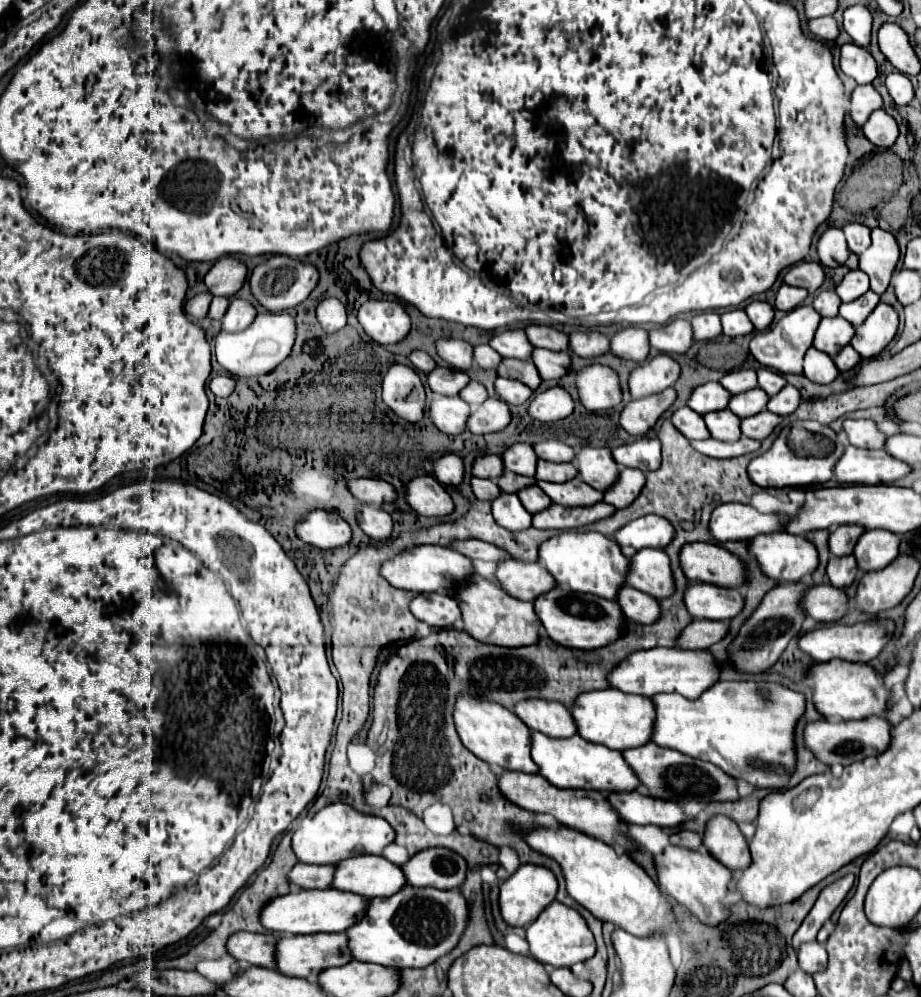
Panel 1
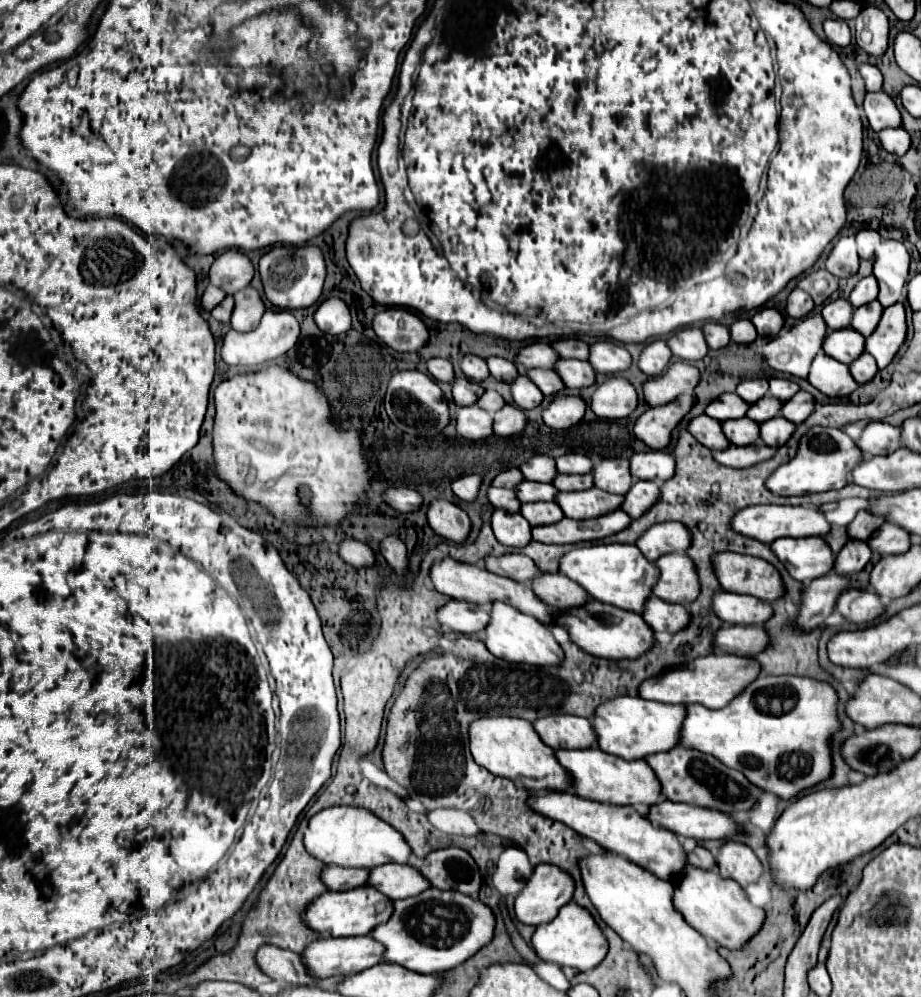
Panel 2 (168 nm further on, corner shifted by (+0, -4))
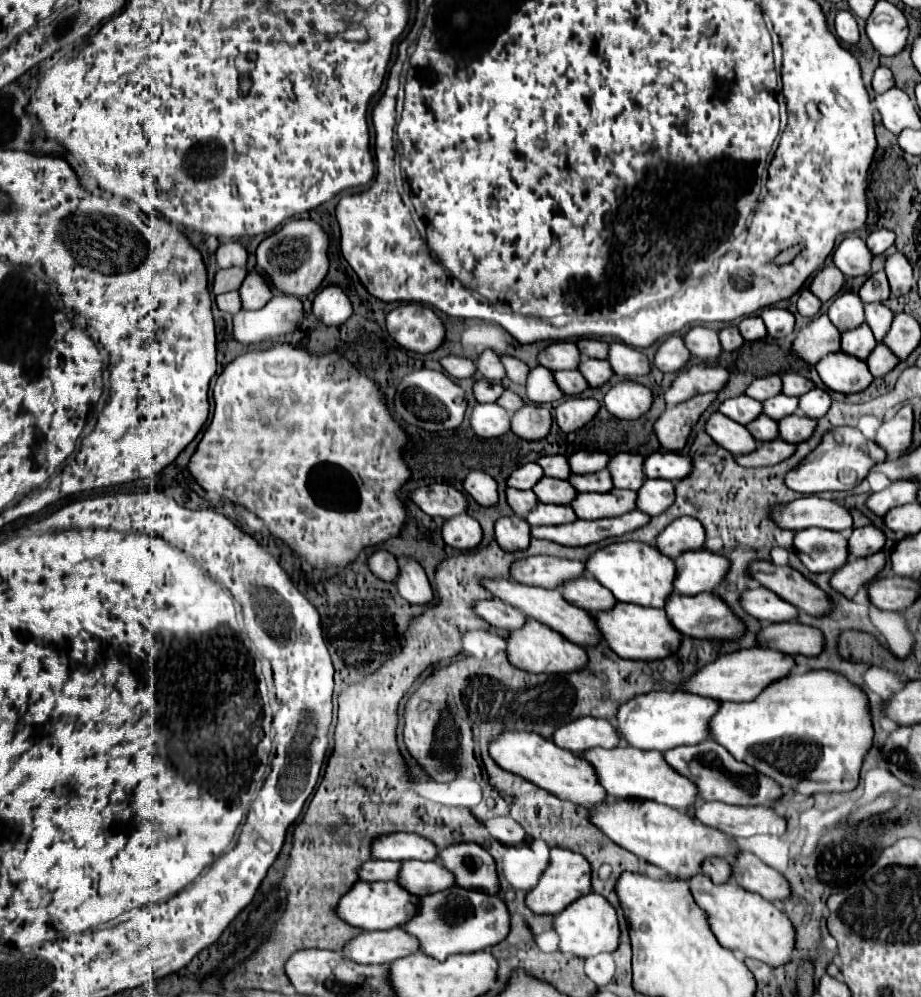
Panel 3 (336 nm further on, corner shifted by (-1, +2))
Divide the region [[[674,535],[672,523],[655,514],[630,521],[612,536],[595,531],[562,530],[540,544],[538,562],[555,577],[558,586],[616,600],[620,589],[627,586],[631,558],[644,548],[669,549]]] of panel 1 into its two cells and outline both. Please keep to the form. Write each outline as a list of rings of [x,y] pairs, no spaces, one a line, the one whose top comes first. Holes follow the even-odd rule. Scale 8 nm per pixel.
[[[650,514],[630,521],[612,539],[621,546],[623,554],[632,558],[644,548],[669,549],[674,535],[675,529],[668,519]]]
[[[562,530],[548,541],[542,542],[538,562],[555,577],[558,586],[609,600],[616,600],[620,589],[627,586],[631,567],[631,558],[621,552],[621,546],[612,536],[595,531],[581,533],[578,530]]]

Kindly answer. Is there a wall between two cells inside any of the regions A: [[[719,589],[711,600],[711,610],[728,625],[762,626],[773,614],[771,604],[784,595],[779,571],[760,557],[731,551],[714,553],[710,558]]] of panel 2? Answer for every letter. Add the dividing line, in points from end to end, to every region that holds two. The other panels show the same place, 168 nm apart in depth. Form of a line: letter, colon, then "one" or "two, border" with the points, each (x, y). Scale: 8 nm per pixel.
A: two, border (719, 589), (750, 594), (756, 598), (766, 600), (770, 604)

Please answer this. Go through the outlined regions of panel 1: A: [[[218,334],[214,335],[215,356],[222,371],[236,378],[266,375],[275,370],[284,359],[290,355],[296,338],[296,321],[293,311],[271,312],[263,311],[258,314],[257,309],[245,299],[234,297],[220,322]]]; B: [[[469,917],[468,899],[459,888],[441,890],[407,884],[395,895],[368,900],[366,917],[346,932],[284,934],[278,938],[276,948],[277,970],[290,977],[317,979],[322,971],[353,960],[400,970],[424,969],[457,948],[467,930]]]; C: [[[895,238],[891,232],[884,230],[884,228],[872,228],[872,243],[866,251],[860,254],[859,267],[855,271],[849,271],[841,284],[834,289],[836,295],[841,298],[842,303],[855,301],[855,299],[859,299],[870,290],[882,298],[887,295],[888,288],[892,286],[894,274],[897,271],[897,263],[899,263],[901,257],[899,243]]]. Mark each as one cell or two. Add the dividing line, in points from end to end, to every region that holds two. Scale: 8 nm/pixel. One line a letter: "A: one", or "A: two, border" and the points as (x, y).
A: two, border (258, 314), (254, 317), (252, 323), (243, 330), (229, 332), (220, 329)
B: two, border (346, 931), (348, 949), (354, 959)
C: two, border (857, 268), (868, 277), (870, 289)

